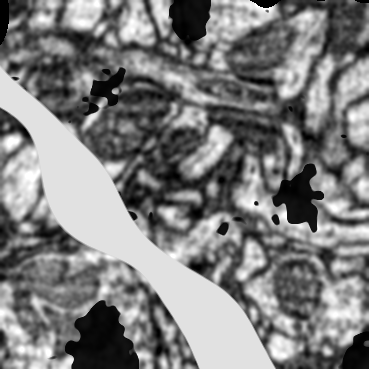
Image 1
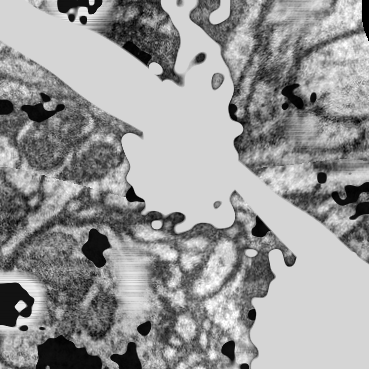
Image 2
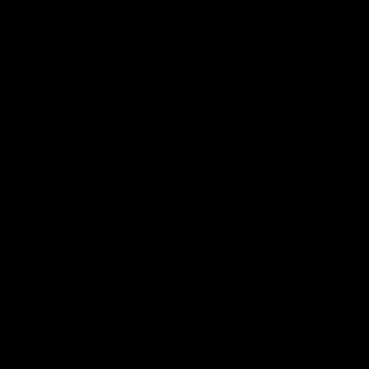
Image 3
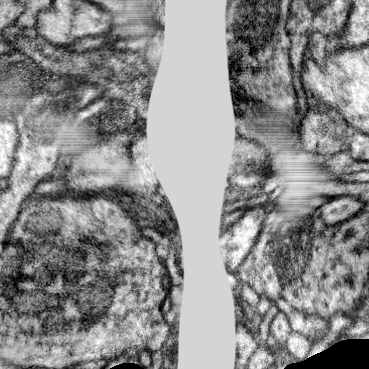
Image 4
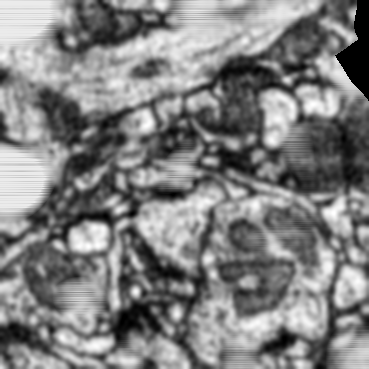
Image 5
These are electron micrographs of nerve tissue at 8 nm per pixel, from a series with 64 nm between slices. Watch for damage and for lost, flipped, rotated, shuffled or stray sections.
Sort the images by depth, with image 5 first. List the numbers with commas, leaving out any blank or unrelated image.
5, 1, 2, 4

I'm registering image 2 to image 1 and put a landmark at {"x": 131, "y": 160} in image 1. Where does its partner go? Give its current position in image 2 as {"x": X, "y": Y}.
{"x": 60, "y": 172}

